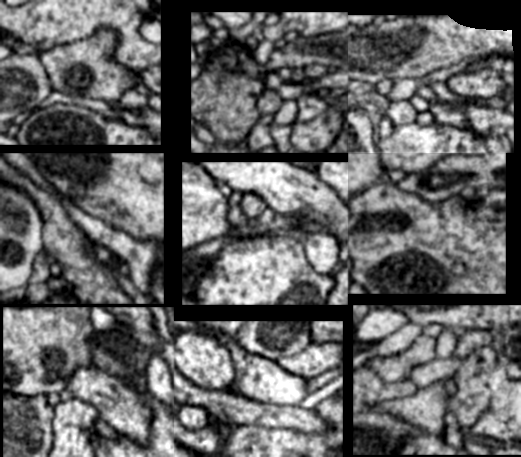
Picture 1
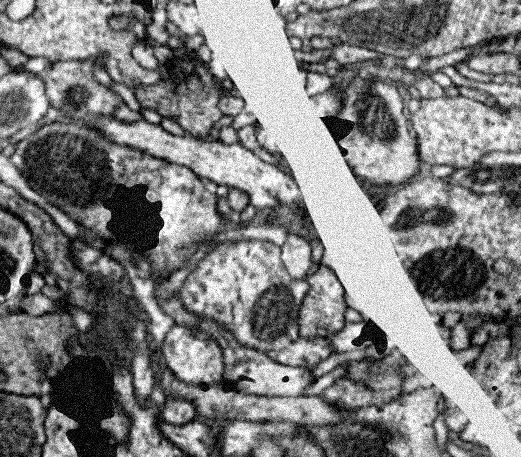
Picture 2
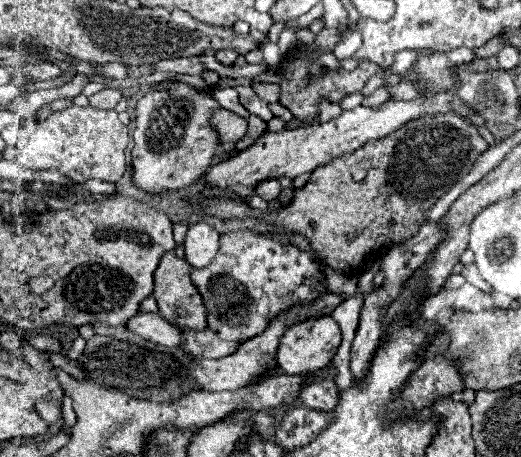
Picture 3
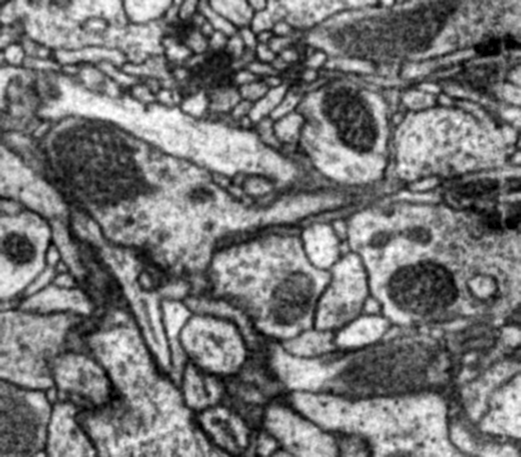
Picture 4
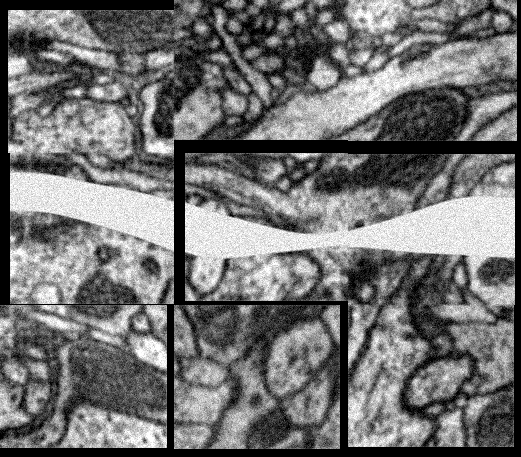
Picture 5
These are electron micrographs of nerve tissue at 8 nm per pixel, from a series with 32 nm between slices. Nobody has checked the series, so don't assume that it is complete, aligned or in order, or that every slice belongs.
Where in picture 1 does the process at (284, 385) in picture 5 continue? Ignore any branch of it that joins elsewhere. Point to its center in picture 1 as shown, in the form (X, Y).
(205, 362)

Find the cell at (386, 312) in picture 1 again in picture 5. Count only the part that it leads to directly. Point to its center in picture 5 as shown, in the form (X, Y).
(150, 351)

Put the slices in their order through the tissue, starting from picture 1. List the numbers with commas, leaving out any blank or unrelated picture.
1, 2, 3, 4, 5

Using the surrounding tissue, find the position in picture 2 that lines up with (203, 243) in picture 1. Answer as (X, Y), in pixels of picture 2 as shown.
(187, 239)

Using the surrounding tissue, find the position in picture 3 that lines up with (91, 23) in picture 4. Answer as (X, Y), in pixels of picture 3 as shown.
(429, 23)

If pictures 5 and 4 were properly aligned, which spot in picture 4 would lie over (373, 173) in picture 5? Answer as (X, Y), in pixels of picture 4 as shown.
(141, 188)

